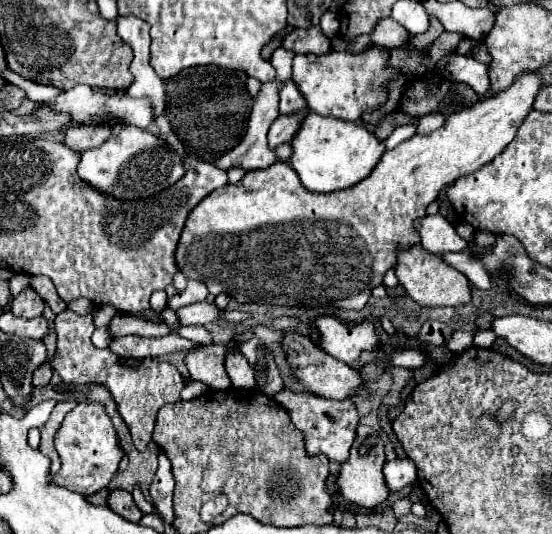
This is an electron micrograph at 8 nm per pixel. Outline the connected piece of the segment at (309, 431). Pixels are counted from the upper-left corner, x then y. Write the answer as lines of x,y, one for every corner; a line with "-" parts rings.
282,390
274,400
284,406
296,424
306,434
306,450
308,454
326,454
330,462
346,462
348,450
356,436
358,412
352,398
346,400
324,400
308,394
294,394
290,390

